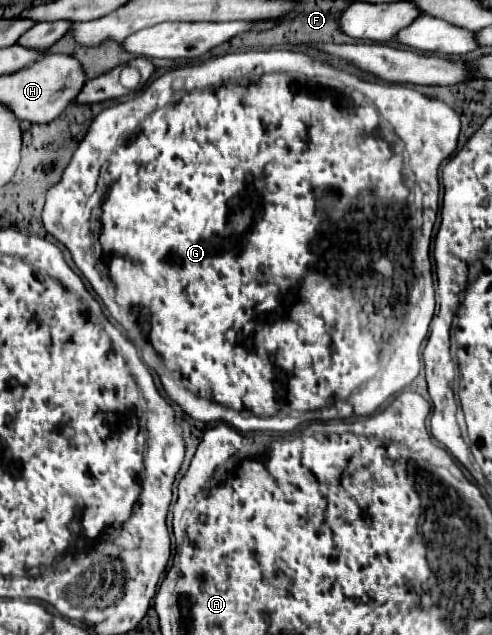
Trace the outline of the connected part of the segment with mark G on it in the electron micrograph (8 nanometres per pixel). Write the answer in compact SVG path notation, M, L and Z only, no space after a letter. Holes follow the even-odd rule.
M305 51L225 54L170 70L135 97L105 108L91 122L61 182L49 188L43 206L43 226L57 242L65 244L109 314L141 350L145 364L159 374L167 396L193 420L225 422L239 432L289 432L313 420L371 416L391 396L405 390L421 370L419 350L435 312L429 246L439 208L439 166L455 152L459 128L457 112L445 102L429 100L409 86L363 80L359 74L334 69L329 62L313 58ZM393 155L401 159L403 177L413 182L416 214L407 200L409 186L401 180L401 166L391 162L395 160Z

